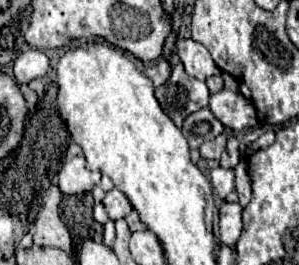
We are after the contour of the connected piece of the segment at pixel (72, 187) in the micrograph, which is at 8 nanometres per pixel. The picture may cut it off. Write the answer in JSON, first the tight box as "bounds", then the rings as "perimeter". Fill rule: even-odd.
{"bounds":[57,156,101,196],"perimeter":[[[75,156],[61,166],[61,170],[57,174],[57,178],[59,178],[57,184],[59,184],[59,190],[67,196],[85,194],[85,192],[91,192],[91,188],[100,182],[101,176],[101,173],[87,170],[85,156]]]}

